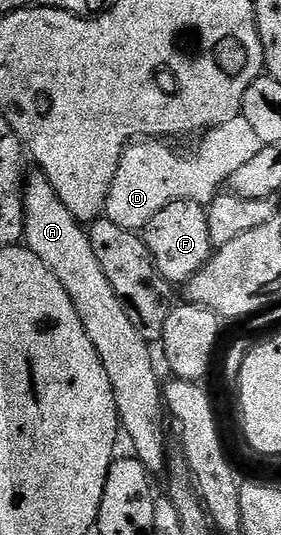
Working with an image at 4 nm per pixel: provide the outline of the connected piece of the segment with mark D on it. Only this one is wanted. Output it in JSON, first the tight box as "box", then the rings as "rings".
{"box":[105,114,264,232],"rings":[[[241,114],[216,125],[215,128],[207,128],[201,133],[199,140],[202,141],[199,142],[198,148],[190,148],[182,153],[178,153],[170,145],[173,143],[162,138],[142,138],[131,143],[122,153],[120,166],[112,178],[112,186],[108,190],[106,199],[105,219],[116,222],[116,226],[124,226],[129,232],[138,232],[146,229],[148,222],[152,222],[152,218],[156,218],[156,214],[160,214],[164,206],[177,200],[196,202],[203,206],[211,204],[214,197],[223,191],[224,185],[230,180],[232,174],[240,170],[240,166],[252,162],[252,158],[256,158],[256,154],[260,154],[264,146],[260,142],[260,137],[252,131],[252,125]]]}

